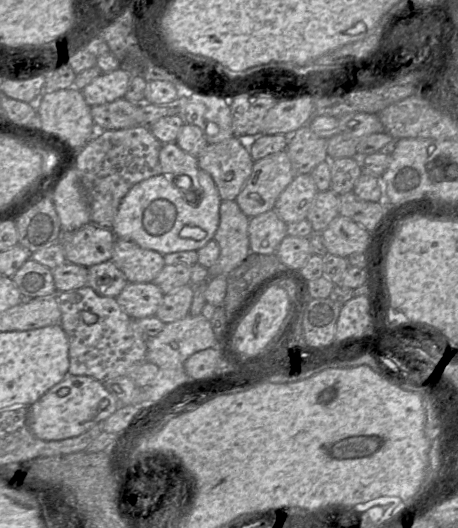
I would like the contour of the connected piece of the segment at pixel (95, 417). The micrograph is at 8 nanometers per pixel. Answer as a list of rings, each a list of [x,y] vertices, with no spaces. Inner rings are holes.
[[[67,374],[28,408],[28,427],[38,439],[59,441],[85,433],[118,408],[119,402],[105,389],[103,382],[89,376]]]

